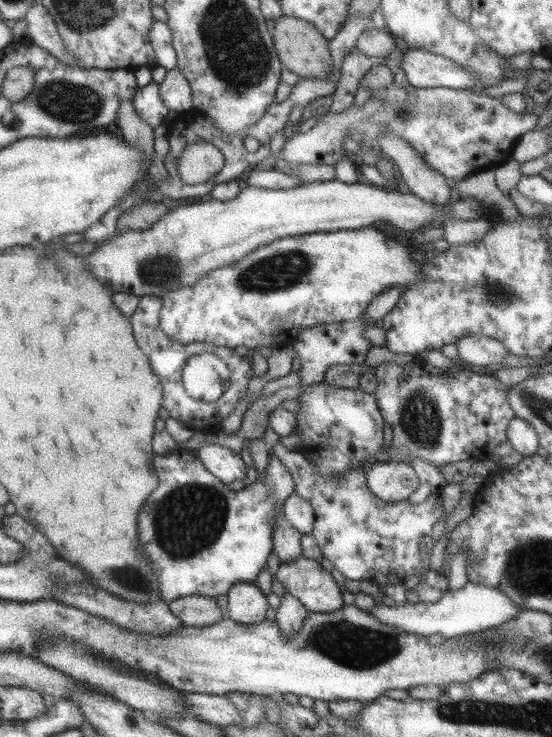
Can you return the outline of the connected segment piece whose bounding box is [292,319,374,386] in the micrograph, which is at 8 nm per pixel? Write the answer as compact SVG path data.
M361 319L356 321L319 324L300 331L299 338L292 343L296 356L300 359L299 370L303 386L325 380L325 372L329 366L342 363L364 363L366 354L374 346L363 335L368 326Z

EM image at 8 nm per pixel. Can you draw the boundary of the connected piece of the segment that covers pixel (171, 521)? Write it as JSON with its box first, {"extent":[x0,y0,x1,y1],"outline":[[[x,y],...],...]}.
{"extent":[137,448,295,604],"outline":[[[176,448],[164,455],[154,455],[151,460],[151,466],[158,475],[158,484],[152,494],[148,496],[144,506],[140,508],[140,514],[138,514],[138,528],[137,528],[137,548],[143,552],[143,556],[151,560],[153,564],[153,570],[159,580],[160,594],[162,594],[162,601],[168,604],[181,597],[188,597],[198,594],[199,596],[206,596],[216,598],[221,594],[228,594],[230,588],[239,581],[246,581],[255,583],[258,574],[267,565],[268,555],[273,550],[272,531],[275,518],[283,513],[283,505],[285,500],[295,492],[295,482],[293,476],[290,474],[286,465],[274,454],[269,456],[269,463],[265,474],[258,474],[256,481],[250,485],[246,485],[241,491],[232,490],[228,484],[217,479],[197,457],[196,450]]]}

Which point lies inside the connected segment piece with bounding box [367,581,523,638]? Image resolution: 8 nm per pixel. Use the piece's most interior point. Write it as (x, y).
(472, 608)

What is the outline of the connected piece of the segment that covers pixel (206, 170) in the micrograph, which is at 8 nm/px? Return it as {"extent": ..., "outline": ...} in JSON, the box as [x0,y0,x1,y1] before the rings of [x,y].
{"extent":[174,141,224,185],"outline":[[[198,141],[186,148],[179,161],[174,163],[174,168],[182,181],[194,185],[209,182],[222,170],[224,163],[220,149],[206,141]]]}

